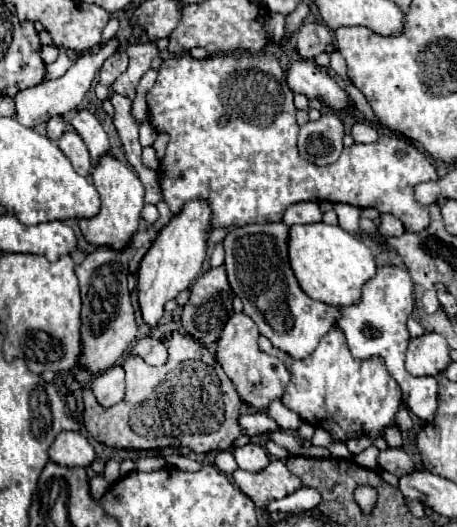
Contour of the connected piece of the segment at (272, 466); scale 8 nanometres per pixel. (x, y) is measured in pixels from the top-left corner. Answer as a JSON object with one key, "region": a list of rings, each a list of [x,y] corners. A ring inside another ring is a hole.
{"region":[[[280,459],[270,461],[266,469],[258,473],[236,469],[232,477],[234,477],[234,483],[256,503],[256,507],[266,507],[268,501],[282,499],[302,487],[298,477],[292,475],[284,465],[284,461]]]}

